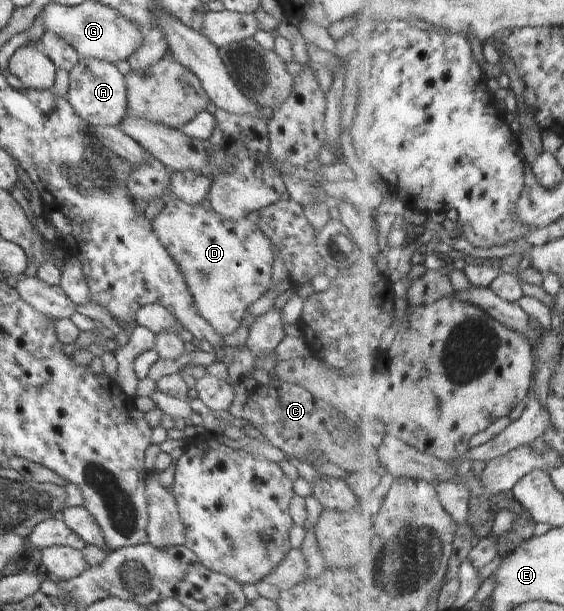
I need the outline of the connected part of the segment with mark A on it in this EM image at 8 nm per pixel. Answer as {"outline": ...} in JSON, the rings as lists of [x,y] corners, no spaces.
{"outline":[[[82,58],[69,72],[69,90],[65,98],[91,127],[117,126],[128,116],[127,90],[124,75],[115,64],[97,58]]]}

